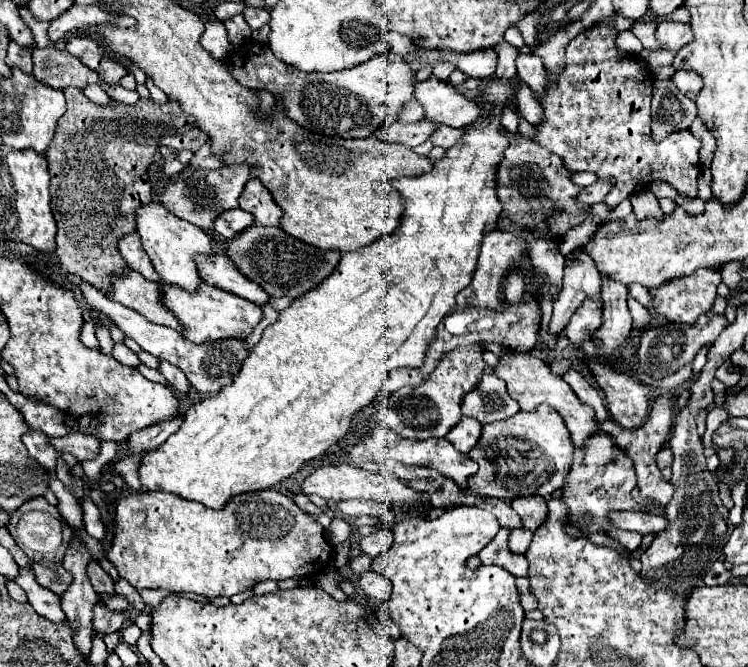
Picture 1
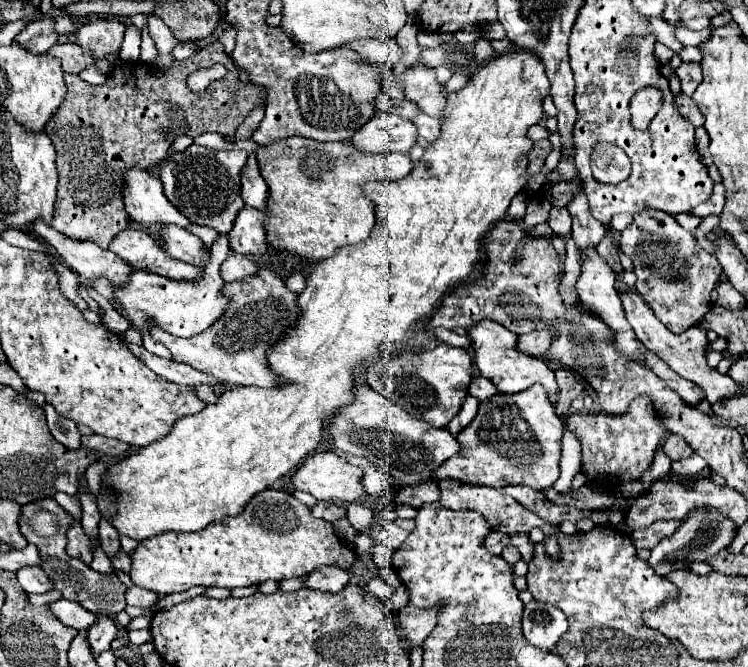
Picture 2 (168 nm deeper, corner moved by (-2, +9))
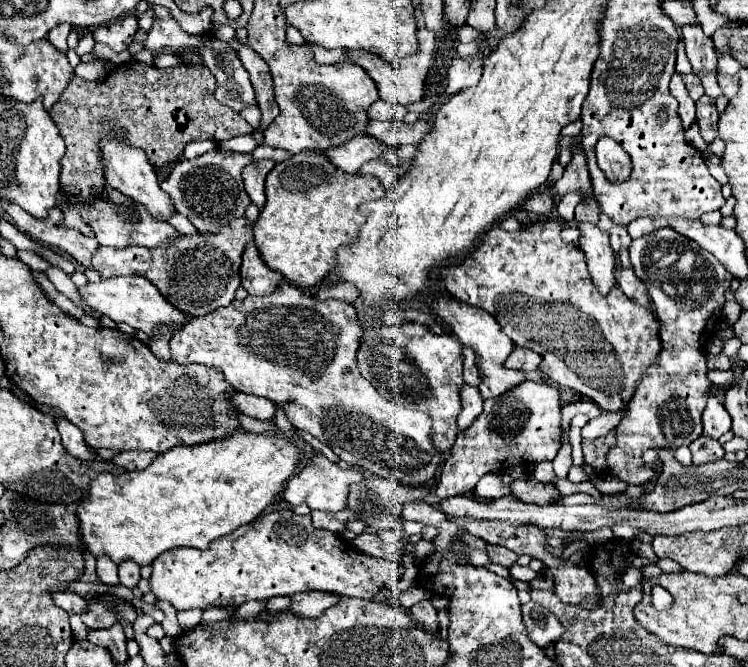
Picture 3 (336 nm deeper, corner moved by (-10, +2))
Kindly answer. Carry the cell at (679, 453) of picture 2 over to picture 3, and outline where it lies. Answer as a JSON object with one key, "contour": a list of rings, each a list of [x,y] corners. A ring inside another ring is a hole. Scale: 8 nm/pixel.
{"contour":[[[701,435],[699,439],[695,439],[689,445],[689,449],[691,449],[691,455],[693,455],[693,465],[705,465],[705,463],[711,463],[711,461],[719,461],[725,455],[719,441],[711,439],[707,435]]]}

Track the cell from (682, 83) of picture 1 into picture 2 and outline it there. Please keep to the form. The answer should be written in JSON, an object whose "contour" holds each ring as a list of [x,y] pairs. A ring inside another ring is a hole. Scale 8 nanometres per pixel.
{"contour":[[[683,62],[677,68],[677,76],[681,80],[681,90],[683,90],[685,96],[691,96],[695,92],[695,88],[699,86],[699,80],[703,80],[701,66],[693,64],[693,62]]]}

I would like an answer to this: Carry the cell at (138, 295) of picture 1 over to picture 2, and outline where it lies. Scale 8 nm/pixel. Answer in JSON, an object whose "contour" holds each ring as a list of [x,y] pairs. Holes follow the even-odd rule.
{"contour":[[[35,220],[33,232],[39,238],[47,240],[47,244],[51,244],[55,252],[65,260],[65,264],[75,270],[83,280],[105,276],[117,288],[119,284],[125,284],[127,276],[131,274],[129,264],[125,264],[111,250],[99,248],[95,242],[71,240],[61,232],[55,232],[55,228],[51,228],[49,224],[43,224],[43,220]]]}

